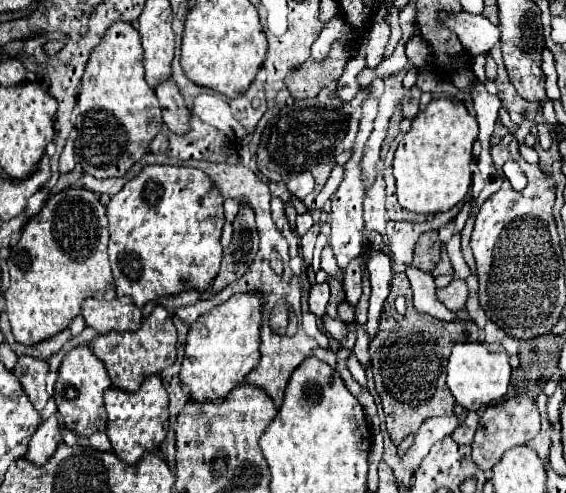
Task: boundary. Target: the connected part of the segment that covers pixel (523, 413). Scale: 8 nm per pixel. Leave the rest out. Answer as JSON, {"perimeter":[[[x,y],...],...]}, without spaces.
{"perimeter":[[[514,396],[490,404],[478,422],[478,430],[472,442],[472,460],[484,470],[492,470],[502,454],[514,446],[530,442],[540,432],[540,412],[532,398]]]}

